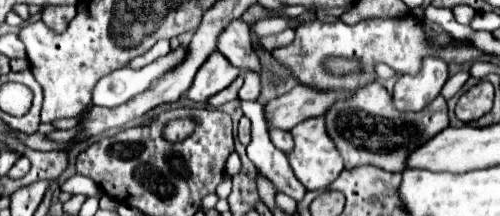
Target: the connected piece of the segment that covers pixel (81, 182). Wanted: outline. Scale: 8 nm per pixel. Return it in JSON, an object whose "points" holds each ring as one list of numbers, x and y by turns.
{"points":[[80,174,72,176,70,180,66,180,66,182,62,184,62,190,70,192,70,194,84,194,84,196,94,196,94,194,98,194,96,182,92,182,92,180,86,178,86,176,80,176]]}

